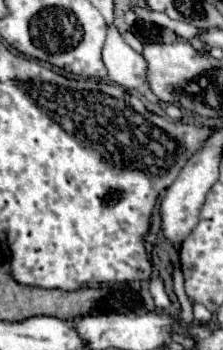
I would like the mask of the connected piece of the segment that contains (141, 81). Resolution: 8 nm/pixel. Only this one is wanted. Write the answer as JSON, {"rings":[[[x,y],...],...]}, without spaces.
{"rings":[[[114,23],[108,25],[108,37],[102,55],[108,69],[108,79],[112,83],[122,85],[126,89],[144,89],[148,85],[148,63],[122,39]]]}

